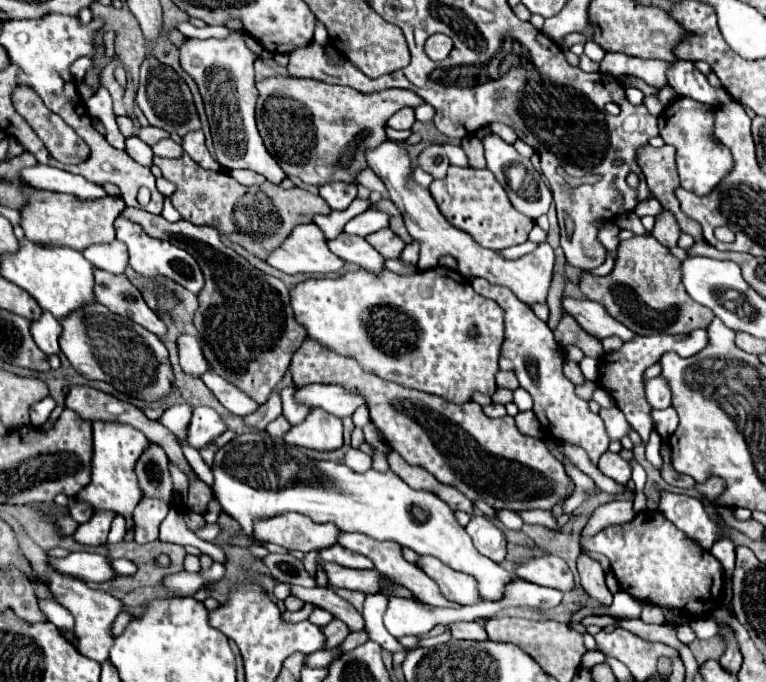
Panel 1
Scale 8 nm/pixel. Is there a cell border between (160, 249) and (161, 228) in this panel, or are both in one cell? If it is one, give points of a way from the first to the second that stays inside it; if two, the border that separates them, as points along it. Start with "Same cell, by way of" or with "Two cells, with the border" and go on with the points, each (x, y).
Two cells, with the border (119, 217), (124, 217), (138, 223), (142, 230), (151, 237), (167, 240), (174, 246), (178, 246), (178, 248), (186, 249), (198, 261), (205, 281)

